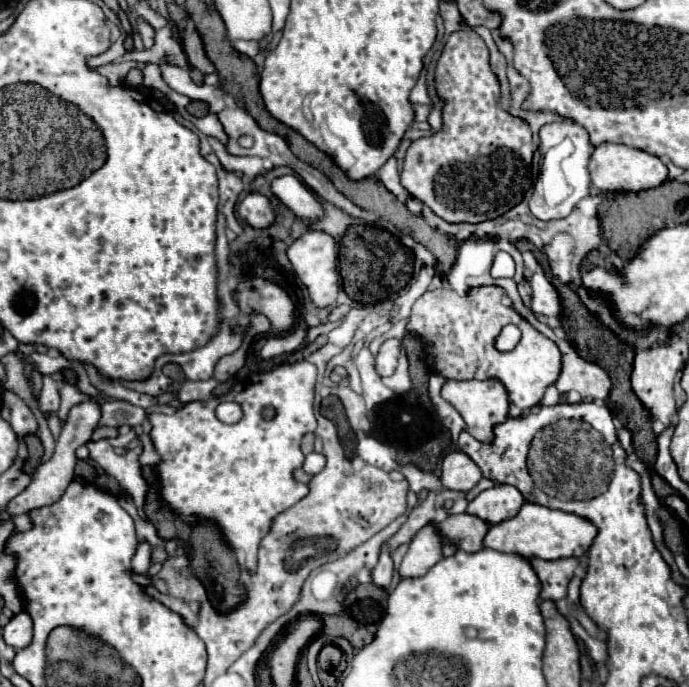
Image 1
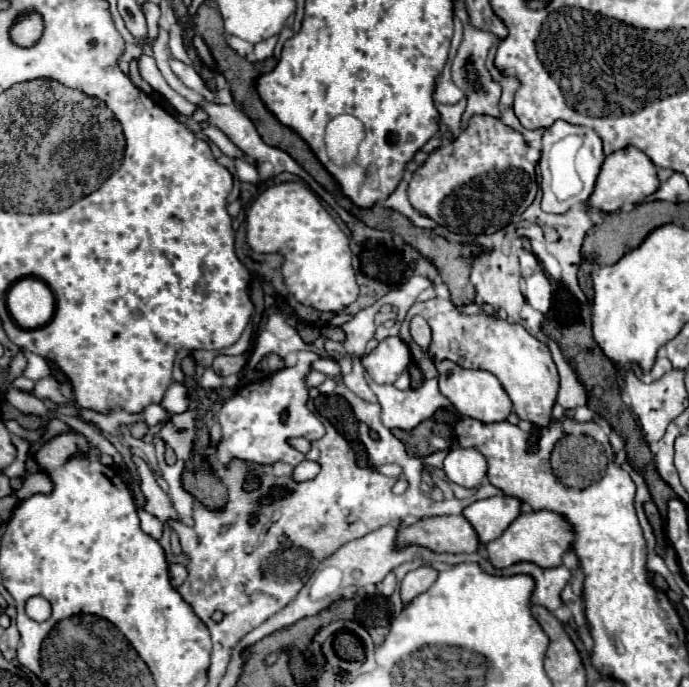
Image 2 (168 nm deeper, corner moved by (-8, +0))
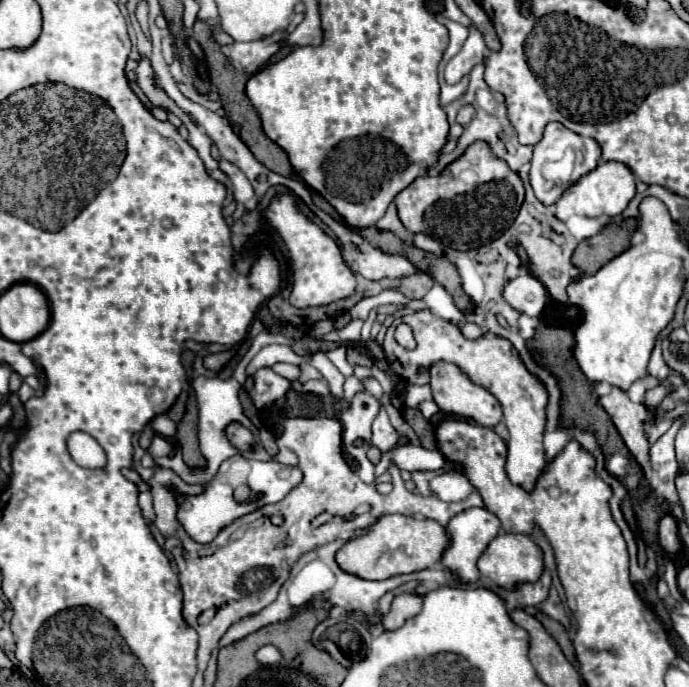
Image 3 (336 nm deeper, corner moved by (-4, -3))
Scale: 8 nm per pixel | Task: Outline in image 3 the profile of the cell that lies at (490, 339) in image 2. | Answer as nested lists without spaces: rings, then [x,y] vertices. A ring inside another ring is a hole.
[[[417,311],[411,315],[401,317],[403,323],[407,323],[413,329],[417,347],[413,351],[403,349],[397,345],[393,339],[393,331],[399,325],[399,319],[393,321],[393,325],[387,329],[385,341],[383,341],[383,351],[385,357],[393,369],[395,375],[399,375],[405,383],[413,385],[423,385],[427,383],[427,373],[419,375],[417,367],[429,369],[437,361],[447,361],[457,365],[473,383],[485,387],[499,403],[503,409],[503,421],[509,431],[509,441],[507,441],[507,477],[523,487],[525,491],[531,491],[535,487],[535,481],[541,477],[545,471],[545,451],[543,451],[543,429],[545,429],[545,405],[547,405],[547,391],[537,381],[521,363],[519,355],[513,351],[511,343],[507,339],[495,337],[495,335],[485,335],[481,339],[469,341],[463,337],[457,325],[451,325],[449,321],[443,321],[435,317],[431,311]]]

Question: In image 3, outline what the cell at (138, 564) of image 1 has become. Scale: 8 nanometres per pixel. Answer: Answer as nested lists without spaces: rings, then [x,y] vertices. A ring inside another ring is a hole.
[[[143,491],[143,493],[139,495],[139,505],[141,505],[141,509],[143,509],[145,519],[147,519],[147,521],[153,521],[153,497],[151,497],[149,491]]]

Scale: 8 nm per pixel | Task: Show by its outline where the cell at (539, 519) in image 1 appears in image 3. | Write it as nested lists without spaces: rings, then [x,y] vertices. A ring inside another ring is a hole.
[[[501,533],[487,545],[487,549],[483,551],[483,555],[477,561],[477,567],[479,567],[481,575],[489,577],[499,587],[513,589],[513,585],[521,585],[521,581],[533,583],[533,581],[537,581],[541,577],[541,573],[543,573],[543,557],[541,557],[541,549],[533,543],[533,539],[529,535]]]

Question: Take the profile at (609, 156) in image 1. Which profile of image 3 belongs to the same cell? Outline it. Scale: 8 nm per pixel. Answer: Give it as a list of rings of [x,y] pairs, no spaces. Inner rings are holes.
[[[617,161],[599,163],[597,169],[593,169],[593,173],[587,173],[585,177],[581,177],[581,181],[577,181],[577,185],[573,185],[573,189],[569,189],[569,193],[563,193],[557,199],[555,217],[559,221],[567,221],[571,215],[615,217],[625,211],[625,207],[629,205],[633,195],[635,195],[635,177],[627,165],[617,163]]]

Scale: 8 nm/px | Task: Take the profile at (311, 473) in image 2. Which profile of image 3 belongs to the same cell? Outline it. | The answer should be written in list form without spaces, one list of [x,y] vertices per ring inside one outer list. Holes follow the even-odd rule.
[[[233,455],[219,465],[219,471],[205,485],[203,493],[177,497],[177,521],[193,541],[209,543],[225,525],[231,525],[235,519],[253,513],[253,509],[281,501],[293,487],[301,483],[301,479],[303,473],[297,467],[283,465],[275,459],[255,461],[243,455]]]

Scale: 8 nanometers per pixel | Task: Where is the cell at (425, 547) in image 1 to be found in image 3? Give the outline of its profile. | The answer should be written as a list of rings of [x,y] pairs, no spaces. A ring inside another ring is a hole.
[[[415,593],[397,595],[393,599],[391,611],[383,617],[383,629],[385,631],[399,629],[409,617],[415,617],[421,611],[421,605],[423,605],[423,599],[419,595],[415,595]]]

